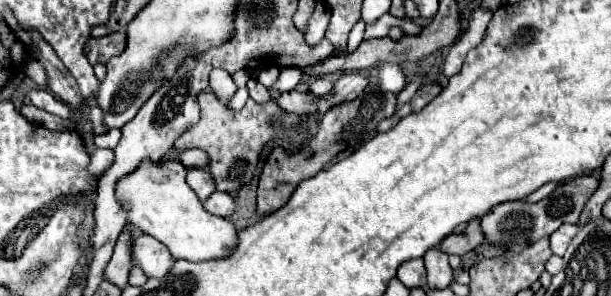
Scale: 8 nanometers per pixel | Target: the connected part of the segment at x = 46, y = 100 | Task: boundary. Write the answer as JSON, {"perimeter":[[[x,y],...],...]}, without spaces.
{"perimeter":[[[32,89],[26,99],[24,99],[26,105],[34,105],[38,109],[44,109],[48,113],[54,113],[62,119],[72,119],[72,107],[68,107],[66,103],[62,103],[60,99],[56,99],[50,91],[46,89]]]}

